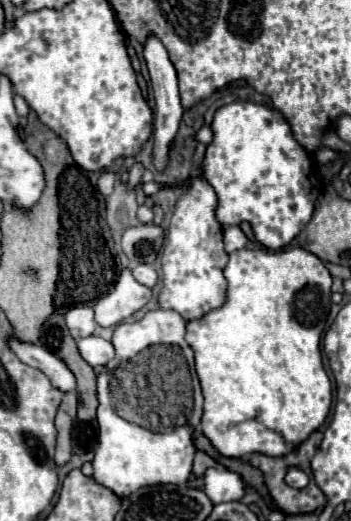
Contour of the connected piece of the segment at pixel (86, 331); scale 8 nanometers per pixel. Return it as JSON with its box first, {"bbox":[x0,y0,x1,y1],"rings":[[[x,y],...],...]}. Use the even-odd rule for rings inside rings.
{"bbox":[65,307,97,339],"rings":[[[73,307],[65,313],[65,321],[69,327],[69,333],[73,339],[81,339],[81,337],[89,337],[93,335],[97,323],[93,317],[93,309],[91,307]]]}

